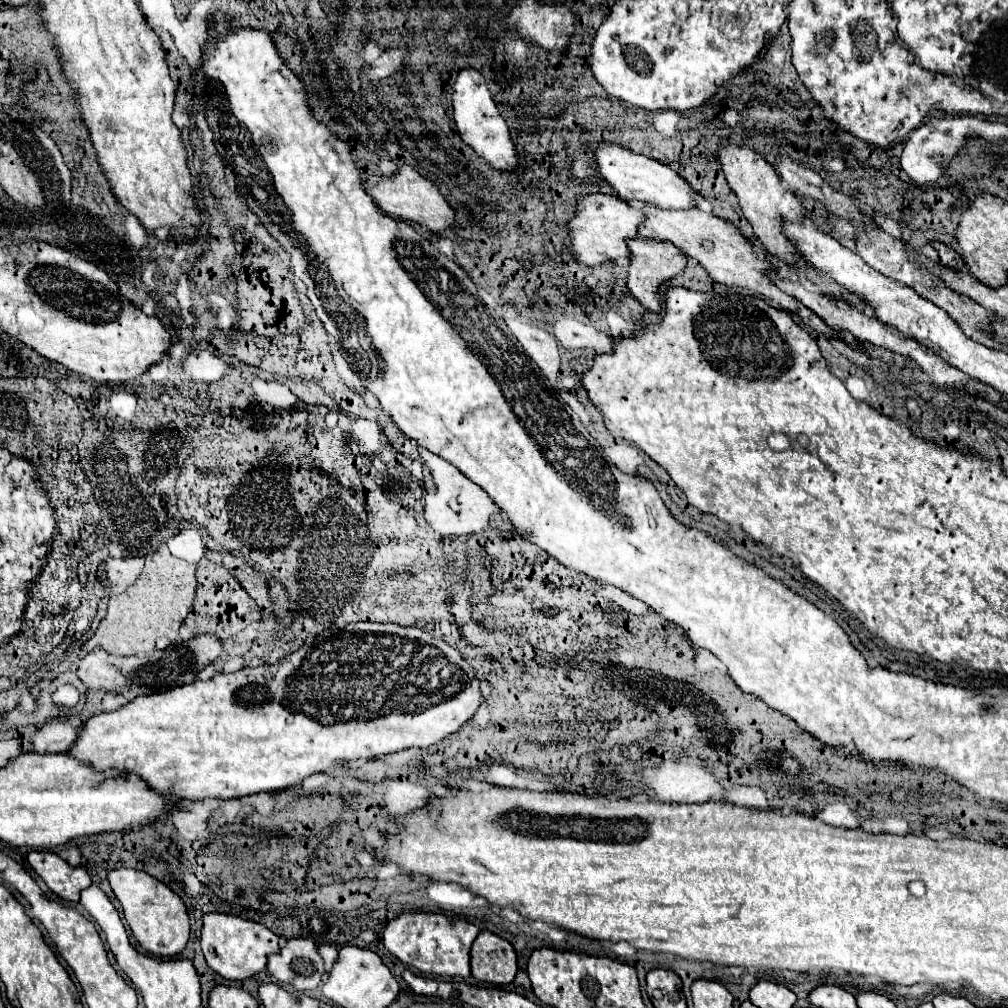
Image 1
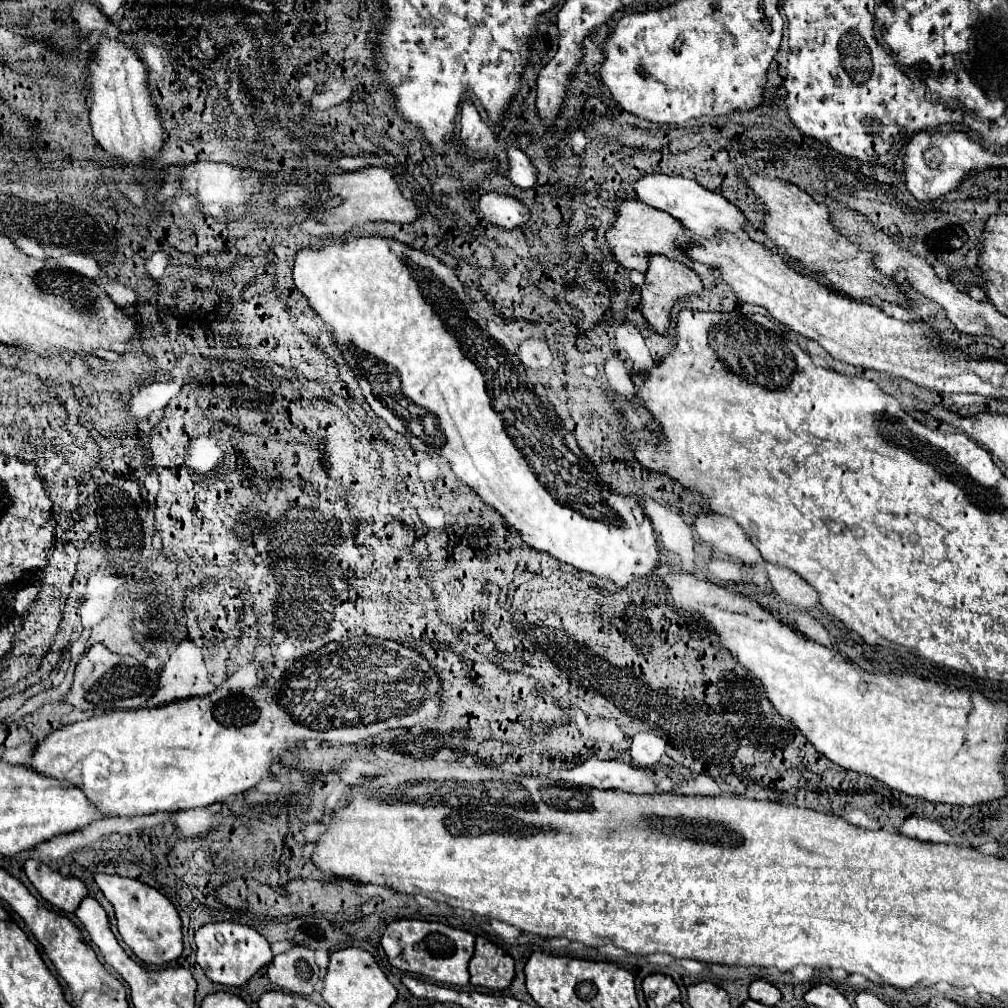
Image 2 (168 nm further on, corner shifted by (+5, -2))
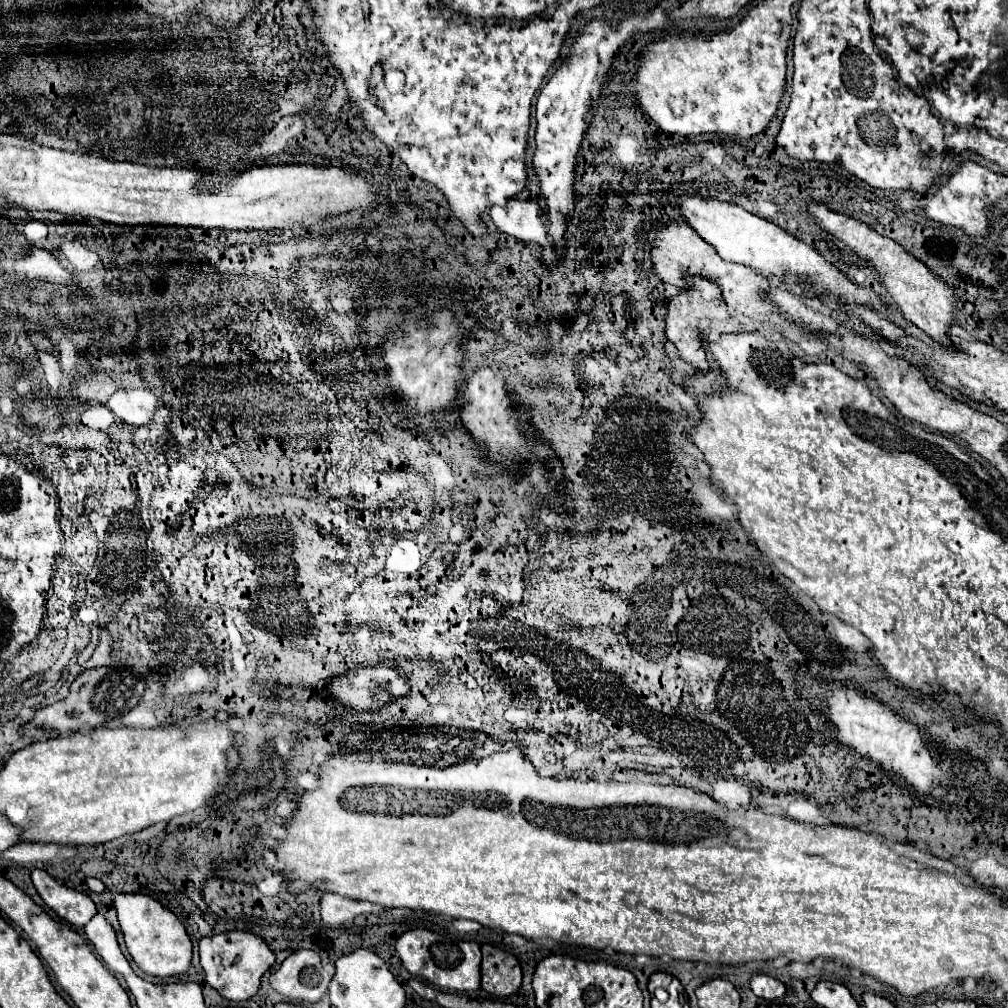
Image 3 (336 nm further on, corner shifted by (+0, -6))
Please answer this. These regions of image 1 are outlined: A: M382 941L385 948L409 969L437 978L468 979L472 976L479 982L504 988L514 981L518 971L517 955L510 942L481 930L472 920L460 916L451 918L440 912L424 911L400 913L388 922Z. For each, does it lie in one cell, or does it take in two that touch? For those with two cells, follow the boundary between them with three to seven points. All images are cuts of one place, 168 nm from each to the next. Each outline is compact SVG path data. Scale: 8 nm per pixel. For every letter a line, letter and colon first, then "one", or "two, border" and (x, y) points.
A: two, border (481, 930), (473, 940), (470, 948), (471, 975)

